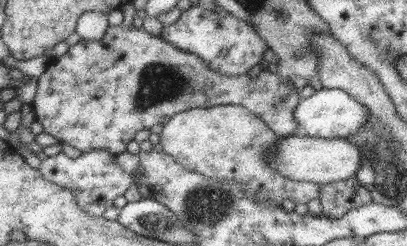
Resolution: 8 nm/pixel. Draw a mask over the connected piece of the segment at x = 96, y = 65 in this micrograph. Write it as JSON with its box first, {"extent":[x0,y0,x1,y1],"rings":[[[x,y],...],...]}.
{"extent":[31,25,301,154],"rings":[[[120,25],[108,26],[105,34],[99,40],[85,40],[79,39],[77,44],[68,46],[65,54],[62,54],[56,60],[51,60],[45,67],[45,70],[37,78],[37,91],[35,97],[32,100],[31,106],[34,112],[34,120],[39,122],[42,126],[42,132],[50,134],[53,138],[56,138],[60,143],[69,144],[73,148],[76,148],[81,153],[87,152],[92,148],[102,148],[111,151],[112,153],[119,154],[125,151],[127,143],[133,139],[135,132],[141,129],[149,129],[155,124],[165,124],[173,115],[178,112],[189,110],[190,108],[207,108],[215,105],[239,105],[252,112],[257,118],[261,119],[269,130],[272,130],[277,136],[287,136],[291,134],[299,133],[297,129],[296,120],[293,118],[293,109],[295,105],[301,100],[300,94],[297,94],[292,84],[287,79],[281,79],[276,73],[271,73],[262,65],[260,73],[256,77],[247,77],[246,74],[240,74],[239,76],[227,76],[225,74],[218,74],[214,70],[207,68],[205,63],[202,62],[198,56],[190,54],[190,52],[183,52],[178,50],[172,44],[166,42],[165,39],[159,36],[153,36],[148,32],[145,32],[141,28],[135,28],[133,25],[124,27]]]}

